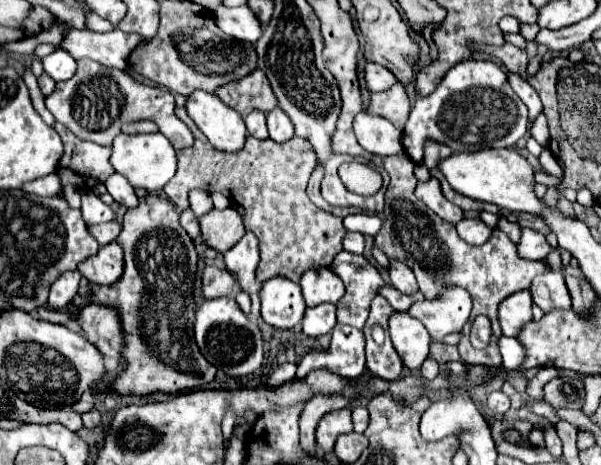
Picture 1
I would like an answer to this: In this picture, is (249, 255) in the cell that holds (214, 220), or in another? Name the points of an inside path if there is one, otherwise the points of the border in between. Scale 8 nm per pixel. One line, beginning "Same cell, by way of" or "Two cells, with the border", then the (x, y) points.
Two cells, with the border (222, 256), (226, 254), (227, 251), (230, 251), (243, 238), (243, 235), (245, 235), (246, 231)

